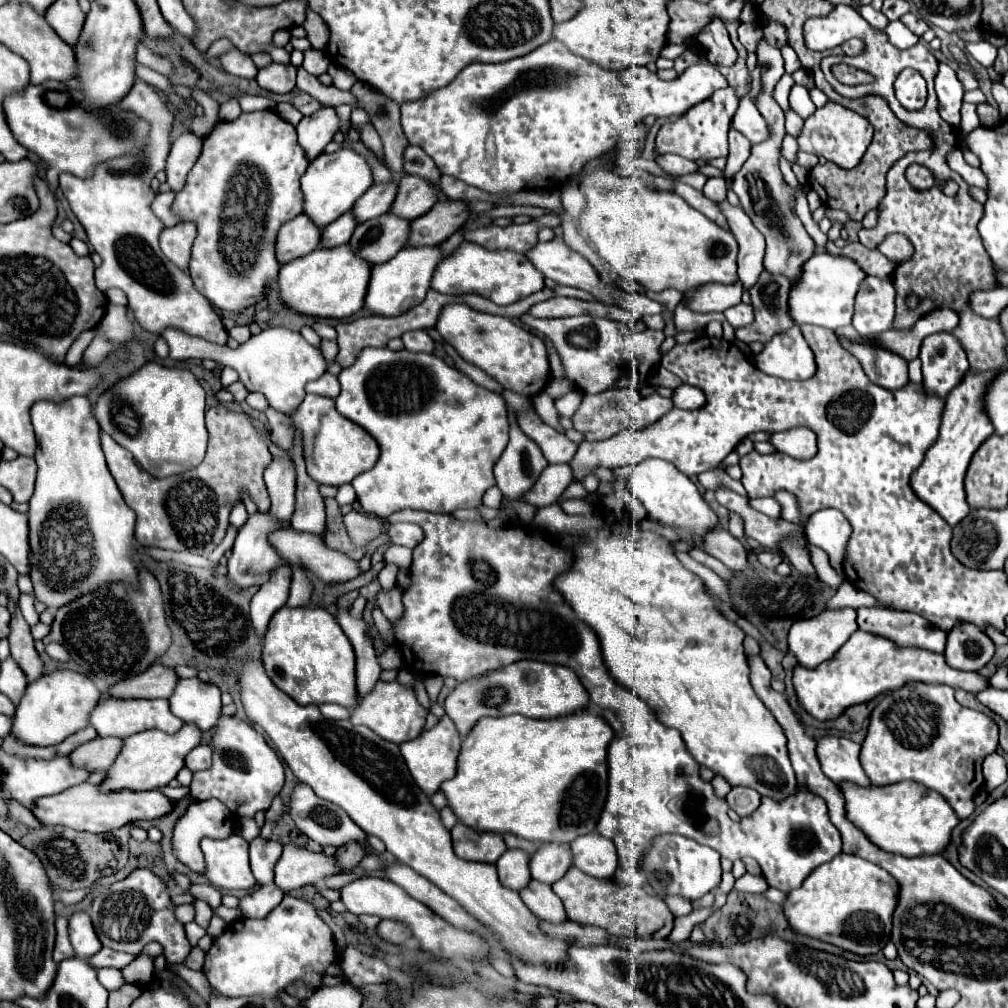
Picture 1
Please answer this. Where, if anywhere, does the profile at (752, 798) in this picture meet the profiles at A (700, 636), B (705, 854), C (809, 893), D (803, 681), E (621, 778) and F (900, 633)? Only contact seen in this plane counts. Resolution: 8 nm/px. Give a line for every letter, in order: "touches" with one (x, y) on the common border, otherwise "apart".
A: touches (750, 788)
B: apart
C: apart
D: apart
E: touches (755, 810)
F: apart

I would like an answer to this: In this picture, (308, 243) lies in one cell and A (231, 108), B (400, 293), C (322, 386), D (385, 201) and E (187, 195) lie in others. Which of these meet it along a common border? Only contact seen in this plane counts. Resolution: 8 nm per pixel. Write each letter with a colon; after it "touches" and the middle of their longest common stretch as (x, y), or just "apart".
A: apart
B: apart
C: apart
D: apart
E: touches (277, 234)

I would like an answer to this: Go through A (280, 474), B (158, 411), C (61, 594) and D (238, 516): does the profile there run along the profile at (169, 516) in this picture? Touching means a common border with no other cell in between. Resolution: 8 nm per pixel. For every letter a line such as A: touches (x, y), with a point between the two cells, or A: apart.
A: touches (265, 484)
B: touches (149, 472)
C: touches (118, 487)
D: touches (228, 517)

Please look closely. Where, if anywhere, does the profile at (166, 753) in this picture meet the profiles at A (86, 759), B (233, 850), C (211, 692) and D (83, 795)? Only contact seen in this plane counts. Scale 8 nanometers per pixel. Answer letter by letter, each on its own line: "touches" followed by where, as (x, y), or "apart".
A: touches (116, 756)
B: apart
C: touches (195, 725)
D: touches (125, 789)

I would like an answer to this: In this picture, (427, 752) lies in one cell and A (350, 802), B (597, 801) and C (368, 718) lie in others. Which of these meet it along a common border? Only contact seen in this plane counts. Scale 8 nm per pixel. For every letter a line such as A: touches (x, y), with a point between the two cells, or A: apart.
A: touches (410, 774)
B: touches (456, 765)
C: touches (412, 739)

